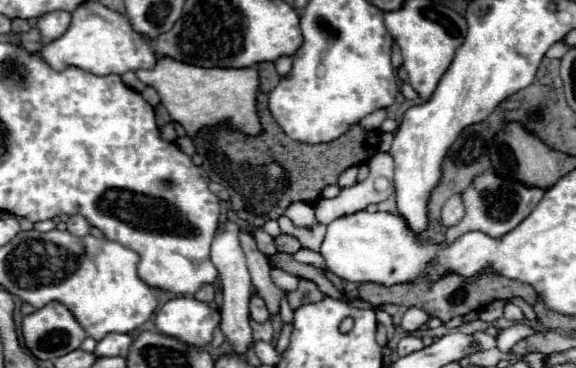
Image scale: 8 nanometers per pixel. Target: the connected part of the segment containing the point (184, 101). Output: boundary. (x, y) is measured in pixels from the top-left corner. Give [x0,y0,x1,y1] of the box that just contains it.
[135,58,261,138]

